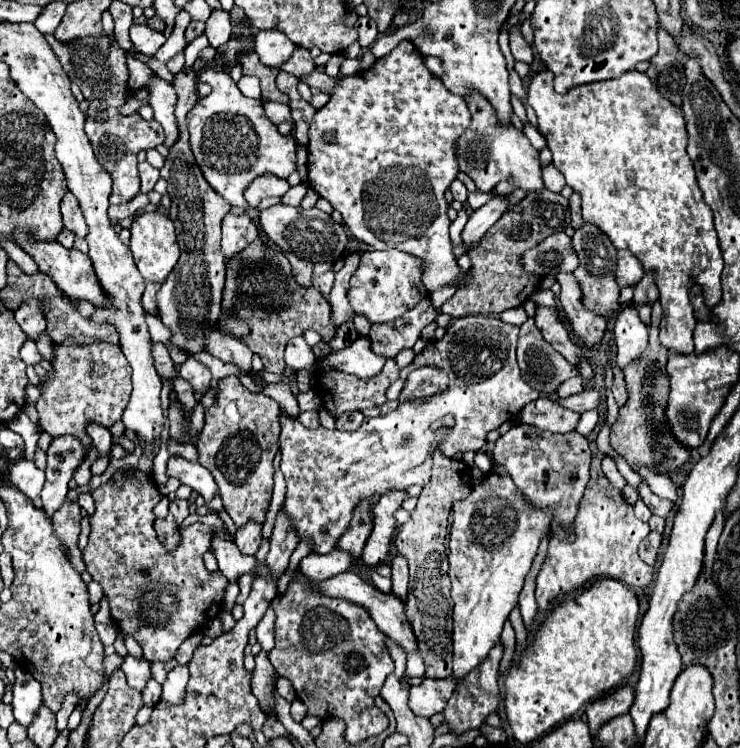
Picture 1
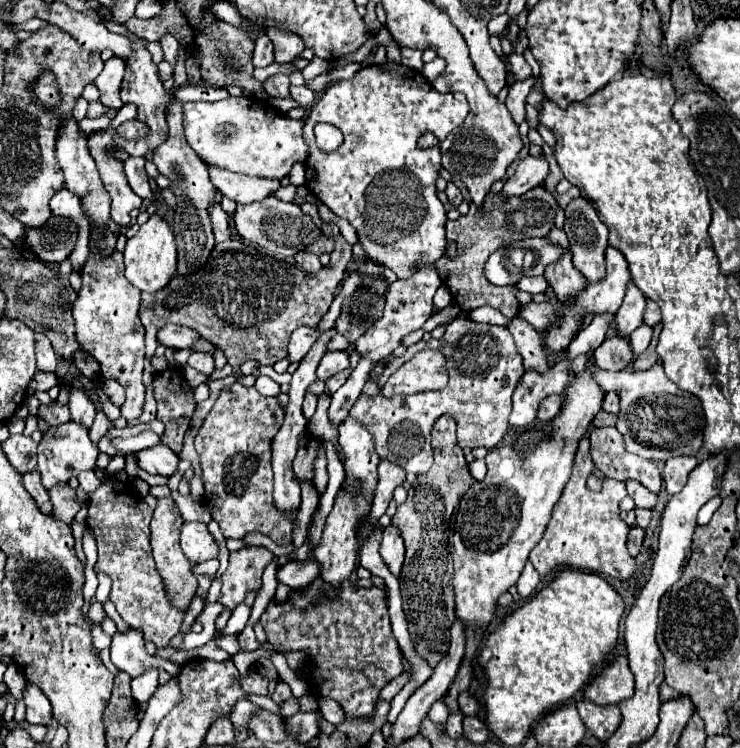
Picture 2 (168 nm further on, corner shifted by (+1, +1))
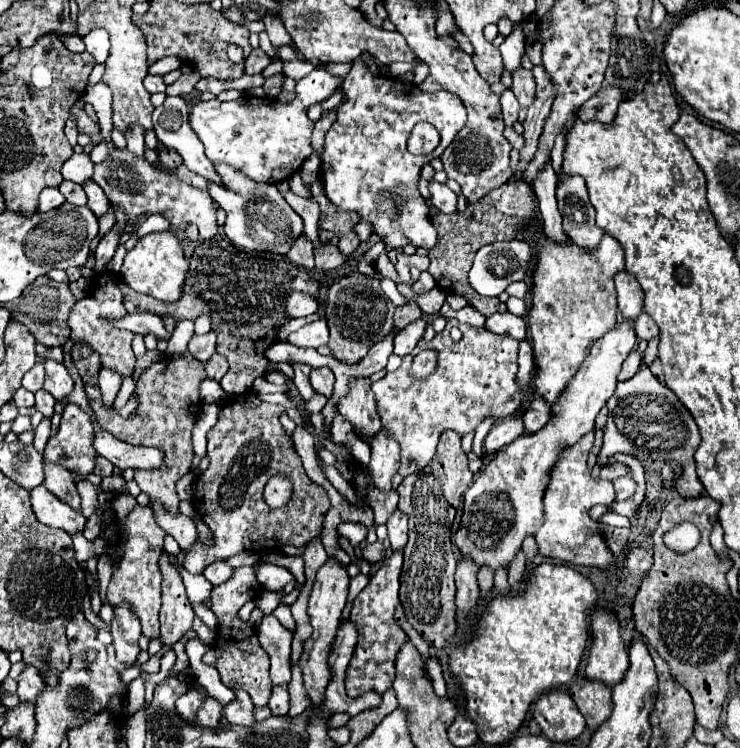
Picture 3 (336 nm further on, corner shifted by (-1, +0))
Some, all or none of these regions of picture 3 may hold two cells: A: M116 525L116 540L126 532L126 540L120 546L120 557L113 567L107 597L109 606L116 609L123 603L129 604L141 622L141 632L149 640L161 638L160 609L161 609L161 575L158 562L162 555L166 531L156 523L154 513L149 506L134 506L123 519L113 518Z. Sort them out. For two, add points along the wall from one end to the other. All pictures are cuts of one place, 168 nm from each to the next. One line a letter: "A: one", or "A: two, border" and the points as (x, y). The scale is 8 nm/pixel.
A: one

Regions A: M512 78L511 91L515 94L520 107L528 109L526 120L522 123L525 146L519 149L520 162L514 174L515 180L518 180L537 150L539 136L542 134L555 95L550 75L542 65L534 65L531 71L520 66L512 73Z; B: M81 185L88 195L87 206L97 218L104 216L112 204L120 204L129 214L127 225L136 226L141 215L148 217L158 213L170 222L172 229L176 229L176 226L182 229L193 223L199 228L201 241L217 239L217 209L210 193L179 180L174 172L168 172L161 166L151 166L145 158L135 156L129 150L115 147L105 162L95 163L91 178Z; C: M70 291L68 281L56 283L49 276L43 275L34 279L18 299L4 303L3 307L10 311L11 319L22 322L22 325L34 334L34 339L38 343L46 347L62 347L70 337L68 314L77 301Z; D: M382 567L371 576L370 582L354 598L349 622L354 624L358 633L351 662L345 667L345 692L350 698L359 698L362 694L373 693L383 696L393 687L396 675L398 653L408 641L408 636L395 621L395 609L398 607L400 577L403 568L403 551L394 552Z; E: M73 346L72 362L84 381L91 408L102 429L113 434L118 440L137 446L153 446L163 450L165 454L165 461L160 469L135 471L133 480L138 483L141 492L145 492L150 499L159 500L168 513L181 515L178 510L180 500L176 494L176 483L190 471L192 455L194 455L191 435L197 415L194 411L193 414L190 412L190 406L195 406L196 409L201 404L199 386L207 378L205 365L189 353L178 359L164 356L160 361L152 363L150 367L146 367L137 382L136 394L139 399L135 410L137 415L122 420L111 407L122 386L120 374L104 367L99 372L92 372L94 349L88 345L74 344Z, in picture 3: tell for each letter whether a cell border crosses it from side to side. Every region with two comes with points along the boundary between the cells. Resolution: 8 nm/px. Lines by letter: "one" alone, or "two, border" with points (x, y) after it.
A: two, border (531, 71), (534, 80), (534, 96), (529, 107)
B: two, border (90, 178), (100, 187), (112, 203)
C: one
D: one
E: two, border (99, 372), (97, 374), (97, 385), (101, 401), (110, 407)

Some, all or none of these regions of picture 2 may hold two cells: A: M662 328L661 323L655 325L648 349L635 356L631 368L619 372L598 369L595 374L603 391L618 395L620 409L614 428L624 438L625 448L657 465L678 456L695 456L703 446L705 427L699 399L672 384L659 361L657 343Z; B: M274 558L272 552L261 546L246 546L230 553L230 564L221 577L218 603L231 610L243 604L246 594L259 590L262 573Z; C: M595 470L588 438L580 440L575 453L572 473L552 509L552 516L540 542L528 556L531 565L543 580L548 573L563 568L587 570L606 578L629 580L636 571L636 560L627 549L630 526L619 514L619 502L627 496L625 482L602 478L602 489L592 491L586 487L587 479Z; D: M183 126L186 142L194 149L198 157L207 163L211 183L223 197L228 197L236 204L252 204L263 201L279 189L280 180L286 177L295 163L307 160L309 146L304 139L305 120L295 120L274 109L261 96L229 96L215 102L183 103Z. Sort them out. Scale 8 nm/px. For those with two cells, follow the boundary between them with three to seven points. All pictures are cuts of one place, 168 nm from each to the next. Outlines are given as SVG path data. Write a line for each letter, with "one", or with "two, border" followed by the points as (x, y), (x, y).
A: two, border (658, 361), (644, 370), (631, 368)
B: one
C: one
D: two, border (207, 164), (215, 164), (232, 172), (279, 180)

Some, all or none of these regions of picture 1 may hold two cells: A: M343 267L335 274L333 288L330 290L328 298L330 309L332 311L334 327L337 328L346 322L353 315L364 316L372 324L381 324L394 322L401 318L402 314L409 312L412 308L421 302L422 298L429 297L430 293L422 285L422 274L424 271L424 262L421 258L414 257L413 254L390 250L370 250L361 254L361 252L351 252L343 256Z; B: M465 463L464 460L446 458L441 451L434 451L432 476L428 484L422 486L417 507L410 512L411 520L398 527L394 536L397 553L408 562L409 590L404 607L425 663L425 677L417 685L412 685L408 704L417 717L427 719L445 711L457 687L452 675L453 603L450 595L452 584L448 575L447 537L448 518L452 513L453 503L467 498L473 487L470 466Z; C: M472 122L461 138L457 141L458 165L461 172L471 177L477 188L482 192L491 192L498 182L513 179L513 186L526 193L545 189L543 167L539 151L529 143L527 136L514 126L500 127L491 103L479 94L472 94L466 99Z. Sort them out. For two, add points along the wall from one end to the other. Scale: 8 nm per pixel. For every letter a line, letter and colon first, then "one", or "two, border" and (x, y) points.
A: two, border (362, 254), (347, 288), (348, 303), (354, 314)
B: two, border (451, 674), (449, 677), (444, 678), (424, 677)
C: one

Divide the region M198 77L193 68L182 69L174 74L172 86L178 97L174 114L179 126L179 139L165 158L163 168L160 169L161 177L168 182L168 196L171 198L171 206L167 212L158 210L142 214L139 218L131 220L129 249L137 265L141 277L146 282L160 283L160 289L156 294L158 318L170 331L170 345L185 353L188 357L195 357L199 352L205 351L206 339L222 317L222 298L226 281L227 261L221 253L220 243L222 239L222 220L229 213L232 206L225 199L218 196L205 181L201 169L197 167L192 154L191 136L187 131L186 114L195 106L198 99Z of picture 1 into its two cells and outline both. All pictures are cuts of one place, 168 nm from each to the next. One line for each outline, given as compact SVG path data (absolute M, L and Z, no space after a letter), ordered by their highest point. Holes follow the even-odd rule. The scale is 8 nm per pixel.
M193 68L182 69L174 74L172 86L178 97L174 114L179 126L179 139L165 158L161 177L168 182L168 196L171 206L167 211L175 225L177 242L181 250L174 270L160 283L156 294L158 318L170 331L170 345L195 357L205 351L206 339L222 317L222 298L226 281L227 261L221 253L222 220L232 206L218 196L205 181L192 154L191 136L187 131L186 114L198 99L198 77Z
M158 210L142 214L129 223L131 223L128 224L131 236L128 247L141 277L146 282L163 283L165 277L174 270L181 254L173 221L167 212Z

